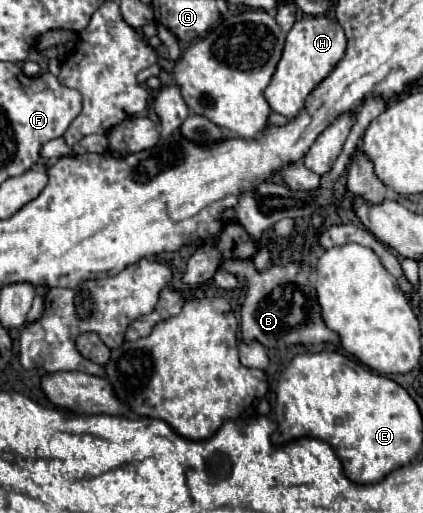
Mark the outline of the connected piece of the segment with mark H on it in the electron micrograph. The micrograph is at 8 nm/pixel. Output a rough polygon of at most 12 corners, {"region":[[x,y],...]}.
{"region":[[303,17],[287,33],[265,89],[295,119],[345,57],[343,27]]}

